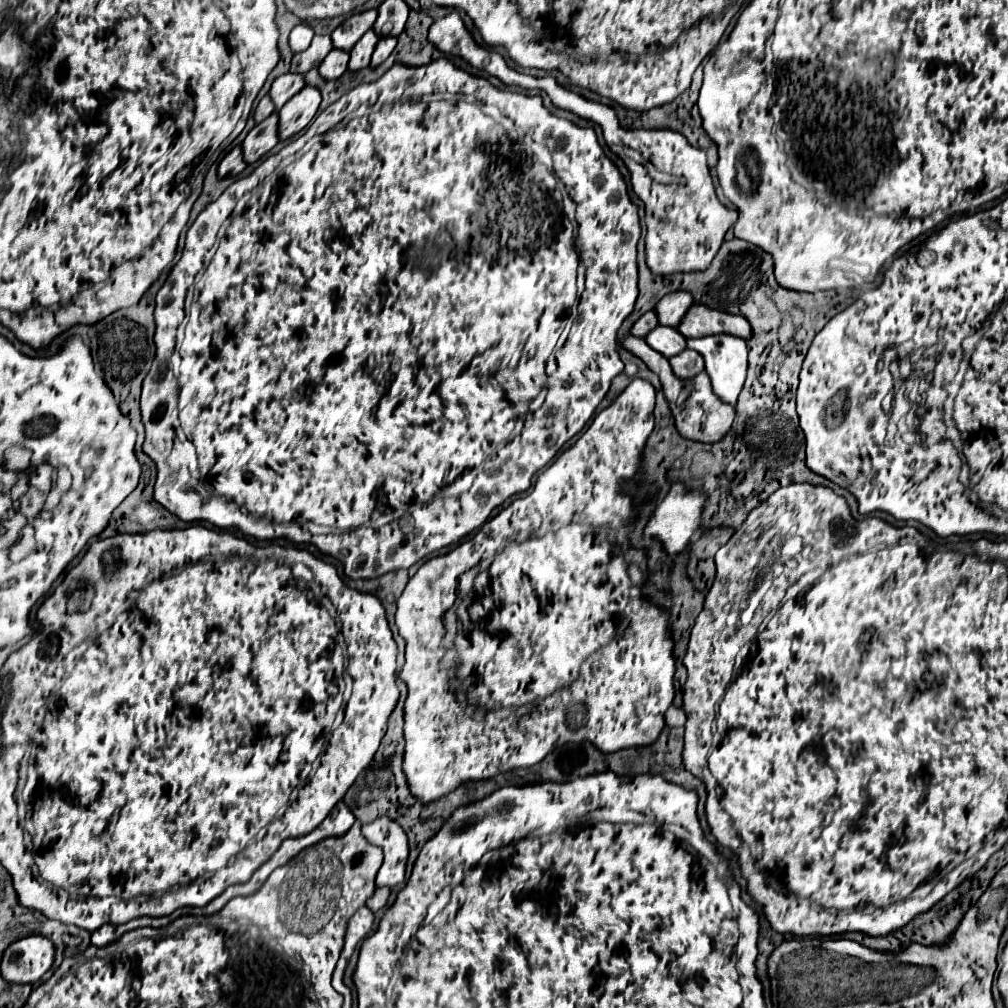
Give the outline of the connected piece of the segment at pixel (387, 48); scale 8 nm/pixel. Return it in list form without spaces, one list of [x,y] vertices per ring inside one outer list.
[[[381,37],[379,43],[377,43],[377,47],[375,47],[375,51],[373,51],[371,67],[381,65],[391,55],[391,51],[395,49],[395,45],[397,45],[397,39],[395,37]]]

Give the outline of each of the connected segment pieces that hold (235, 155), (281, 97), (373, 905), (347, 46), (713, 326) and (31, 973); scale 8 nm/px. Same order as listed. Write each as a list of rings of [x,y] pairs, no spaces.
[[[233,147],[219,163],[219,177],[237,177],[243,169],[247,167],[247,163],[243,161],[243,151],[241,147]]]
[[[285,73],[281,77],[277,77],[271,85],[271,99],[275,103],[275,109],[279,111],[293,95],[297,95],[301,89],[305,87],[305,81],[303,81],[303,75],[295,75],[295,73]]]
[[[375,887],[375,893],[367,899],[367,907],[369,907],[373,913],[377,913],[379,909],[385,907],[387,897],[389,897],[389,889],[387,889],[387,887]]]
[[[375,9],[347,17],[331,35],[333,47],[341,51],[351,51],[353,45],[361,39],[361,35],[373,27],[375,17],[377,17]]]
[[[693,303],[687,311],[687,317],[679,323],[679,333],[683,337],[705,337],[705,335],[717,335],[717,333],[729,333],[741,339],[751,337],[751,327],[745,317],[723,313],[711,307],[705,307],[701,303]]]
[[[31,935],[9,945],[1,961],[1,973],[11,983],[35,983],[51,969],[53,961],[53,941],[41,935]]]

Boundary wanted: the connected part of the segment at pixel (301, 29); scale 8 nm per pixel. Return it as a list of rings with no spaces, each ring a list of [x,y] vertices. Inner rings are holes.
[[[299,23],[291,35],[289,35],[289,45],[291,45],[291,51],[293,53],[299,53],[299,51],[305,51],[309,47],[313,39],[313,29],[307,25],[307,23]]]

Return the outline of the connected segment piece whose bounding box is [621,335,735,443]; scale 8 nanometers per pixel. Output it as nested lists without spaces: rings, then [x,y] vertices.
[[[627,335],[623,341],[621,341],[621,347],[627,349],[629,353],[633,353],[635,357],[639,357],[653,373],[659,375],[659,381],[663,385],[663,393],[665,393],[665,399],[671,407],[671,413],[673,413],[673,419],[675,419],[675,427],[679,431],[681,437],[685,439],[691,439],[691,441],[699,441],[699,443],[717,443],[733,425],[733,419],[735,419],[735,409],[729,405],[729,403],[723,403],[711,389],[711,381],[707,377],[707,373],[699,373],[695,375],[693,379],[687,379],[687,381],[681,381],[679,377],[673,375],[671,371],[671,365],[669,361],[655,353],[647,343],[645,339],[639,339],[639,337],[633,337],[633,335]]]

